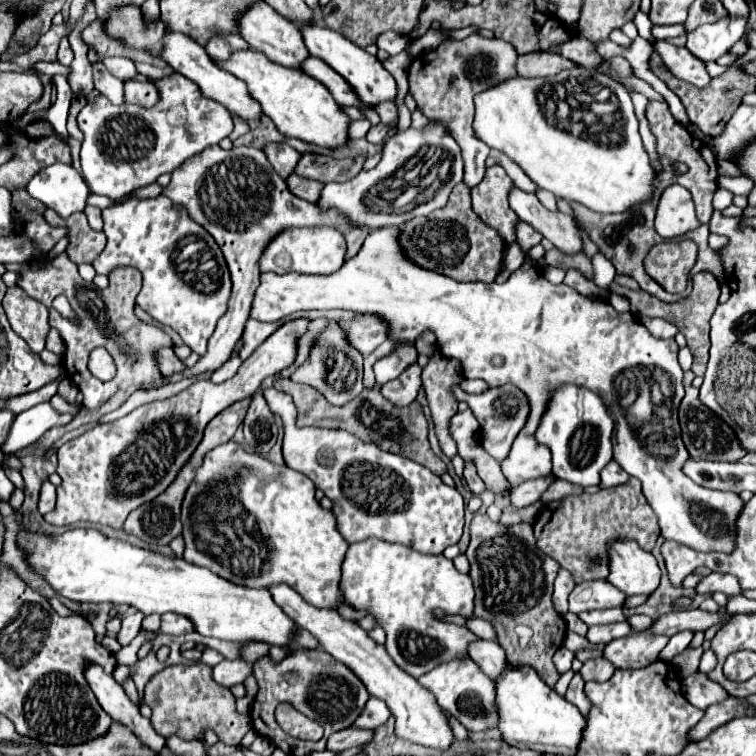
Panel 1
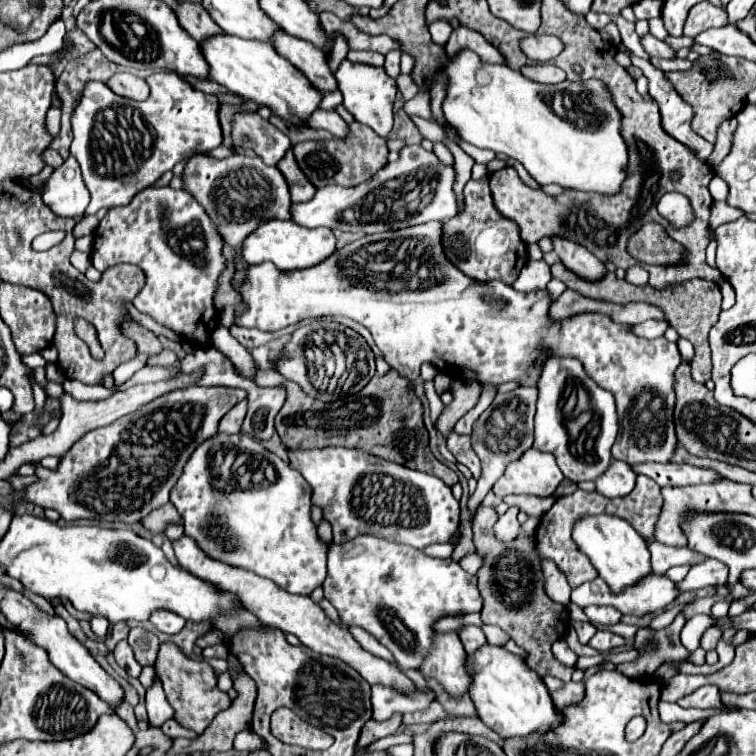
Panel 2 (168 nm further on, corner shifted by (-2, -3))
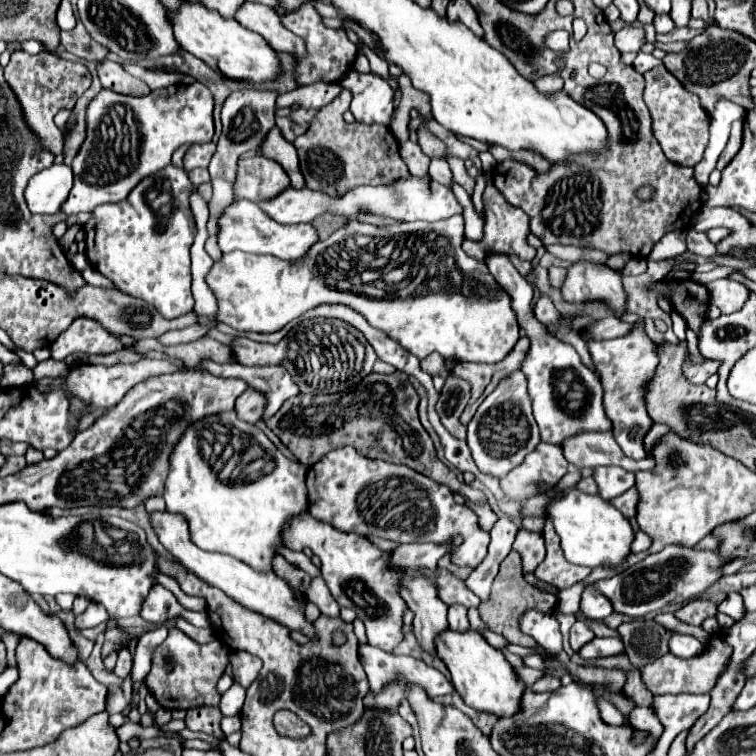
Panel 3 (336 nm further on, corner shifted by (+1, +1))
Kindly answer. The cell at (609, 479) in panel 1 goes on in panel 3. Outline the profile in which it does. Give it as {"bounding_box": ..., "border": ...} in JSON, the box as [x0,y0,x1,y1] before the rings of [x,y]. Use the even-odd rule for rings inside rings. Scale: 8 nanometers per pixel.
{"bounding_box":[593,466,635,500],"border":[[[597,466],[593,468],[593,478],[599,486],[599,494],[605,500],[617,498],[635,484],[635,474],[619,466]]]}

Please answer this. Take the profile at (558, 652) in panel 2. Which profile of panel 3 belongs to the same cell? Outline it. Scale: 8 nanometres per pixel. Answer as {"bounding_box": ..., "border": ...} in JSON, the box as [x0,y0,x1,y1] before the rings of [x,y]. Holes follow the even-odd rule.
{"bounding_box":[521,610,563,654],"border":[[[537,610],[525,612],[521,618],[521,626],[523,626],[523,632],[533,636],[539,642],[539,646],[543,646],[547,652],[559,654],[563,650],[561,632],[559,632],[555,614],[541,614]]]}

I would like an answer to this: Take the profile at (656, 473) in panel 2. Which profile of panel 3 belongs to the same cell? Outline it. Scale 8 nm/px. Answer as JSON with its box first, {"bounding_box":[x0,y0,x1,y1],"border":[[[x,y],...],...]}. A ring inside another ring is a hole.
{"bounding_box":[563,432,655,472],"border":[[[613,432],[607,434],[579,434],[563,442],[565,458],[577,468],[595,468],[595,466],[621,466],[629,472],[639,470],[655,470],[655,460],[651,456],[643,460],[627,458],[615,438]]]}

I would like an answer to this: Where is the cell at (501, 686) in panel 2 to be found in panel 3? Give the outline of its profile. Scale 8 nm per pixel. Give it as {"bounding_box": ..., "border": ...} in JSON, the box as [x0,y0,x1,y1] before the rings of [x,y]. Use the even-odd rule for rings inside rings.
{"bounding_box":[437,630,525,718],"border":[[[469,630],[467,634],[443,632],[437,640],[437,654],[451,672],[451,682],[467,706],[495,714],[497,718],[511,718],[521,712],[521,698],[525,692],[523,680],[507,662],[503,650],[493,648],[481,634]]]}

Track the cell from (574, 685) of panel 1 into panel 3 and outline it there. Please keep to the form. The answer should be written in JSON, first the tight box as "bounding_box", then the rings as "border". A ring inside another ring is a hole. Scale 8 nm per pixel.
{"bounding_box":[533,676,561,692],"border":[[[543,676],[541,680],[537,680],[537,682],[533,684],[533,690],[535,690],[535,692],[551,692],[551,690],[555,690],[555,688],[559,688],[559,686],[561,686],[561,680],[559,680],[559,678]]]}

